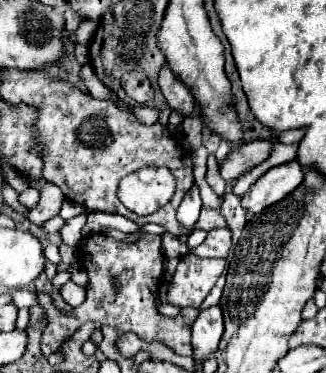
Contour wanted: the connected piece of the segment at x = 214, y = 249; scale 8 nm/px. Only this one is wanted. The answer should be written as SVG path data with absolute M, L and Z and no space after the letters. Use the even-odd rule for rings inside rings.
M213 228L207 232L203 244L191 250L199 258L227 258L231 248L231 232L227 228Z

